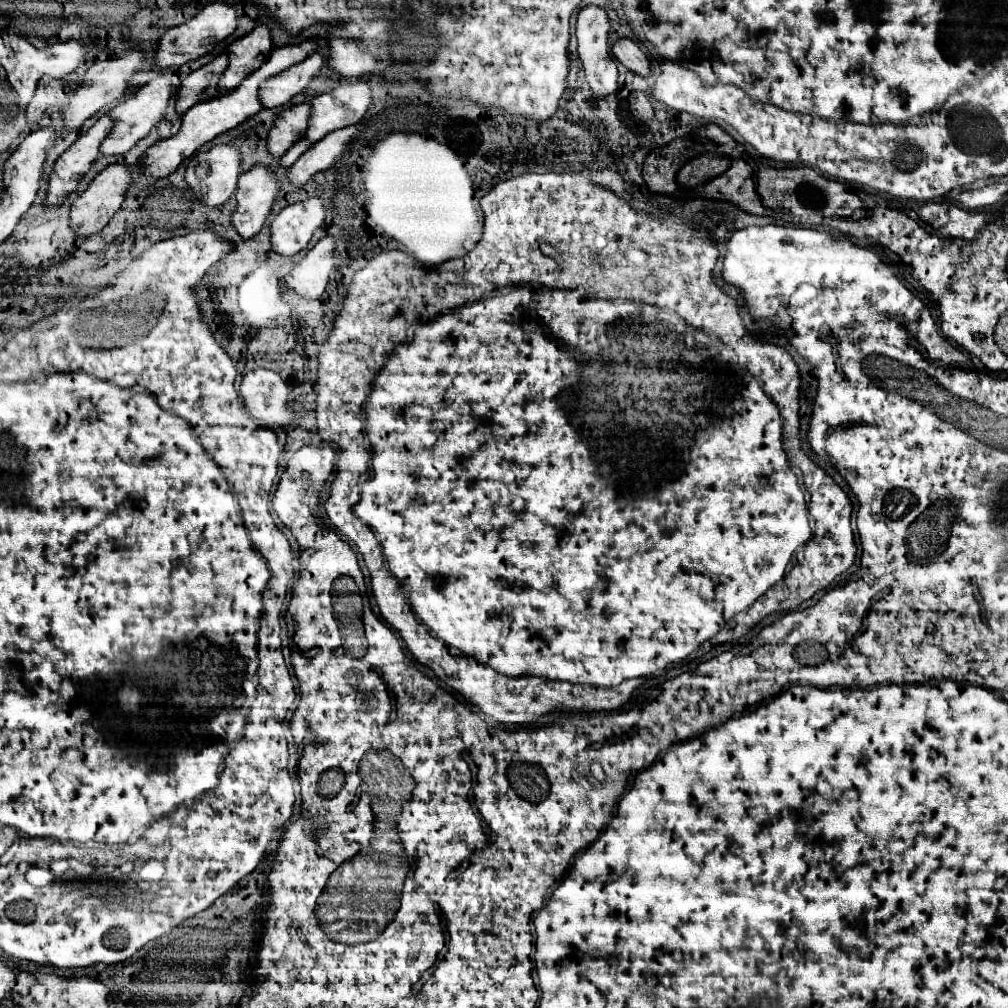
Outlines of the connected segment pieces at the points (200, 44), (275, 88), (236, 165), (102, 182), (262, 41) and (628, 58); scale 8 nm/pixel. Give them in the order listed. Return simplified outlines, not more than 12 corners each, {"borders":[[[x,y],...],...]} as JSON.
{"borders":[[[208,4],[156,42],[154,66],[184,66],[232,36],[232,6]],[[314,52],[258,88],[264,108],[284,106],[318,76]],[[218,144],[190,158],[186,184],[216,208],[236,190],[240,152]],[[112,164],[72,202],[70,226],[82,238],[100,232],[130,186]],[[256,26],[234,40],[218,92],[238,88],[258,58],[272,52],[270,30]],[[618,38],[612,54],[634,74],[650,74],[650,60],[634,40]]]}

